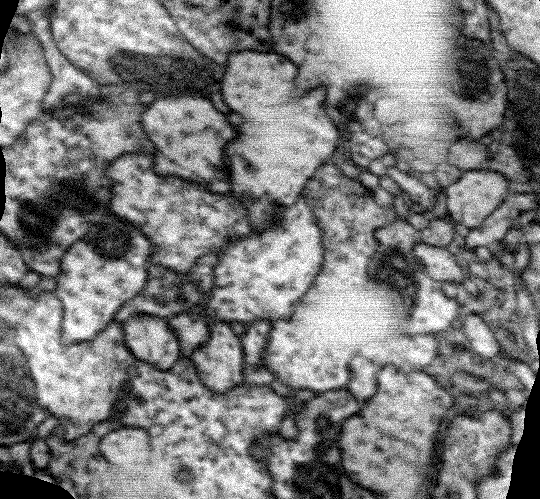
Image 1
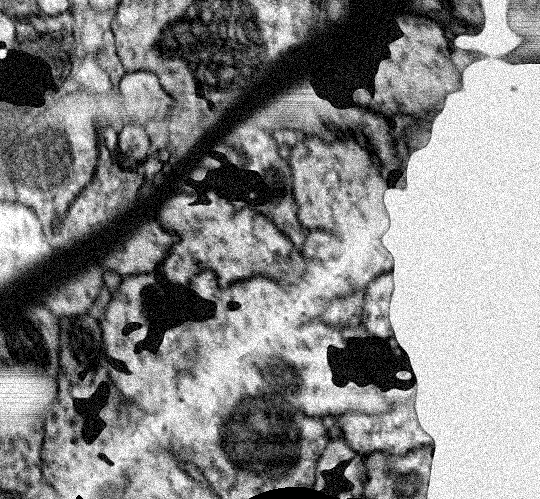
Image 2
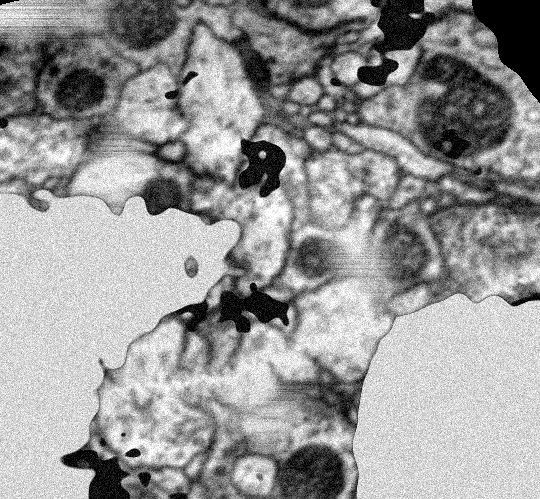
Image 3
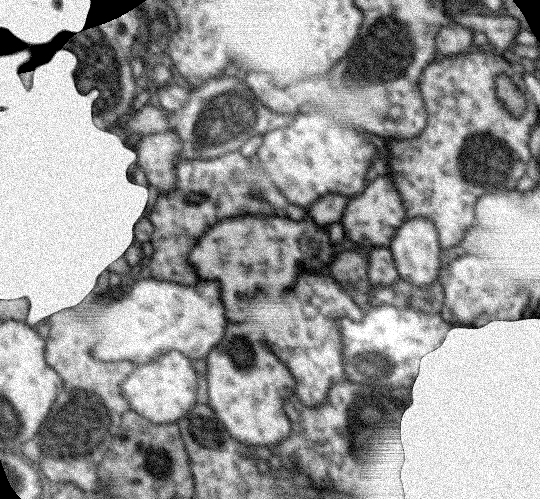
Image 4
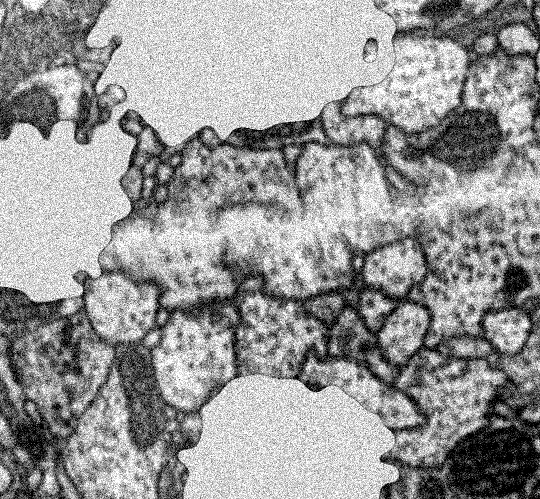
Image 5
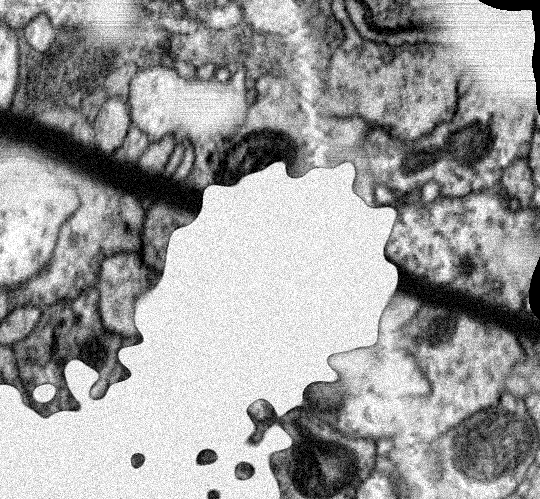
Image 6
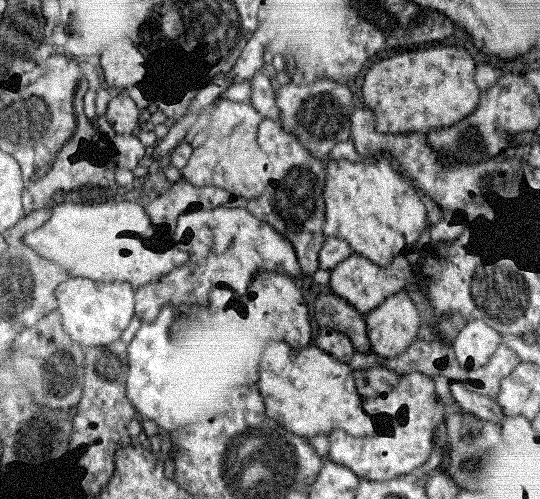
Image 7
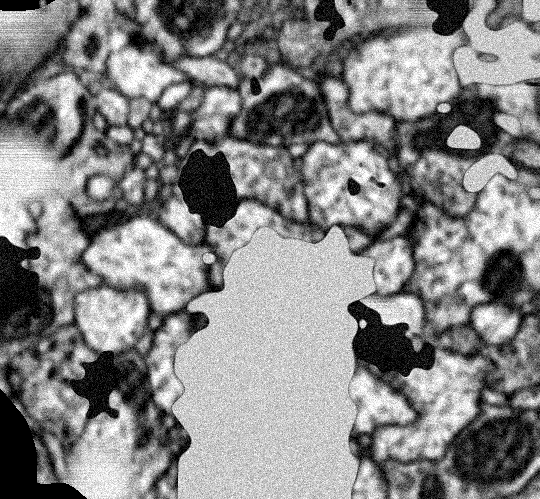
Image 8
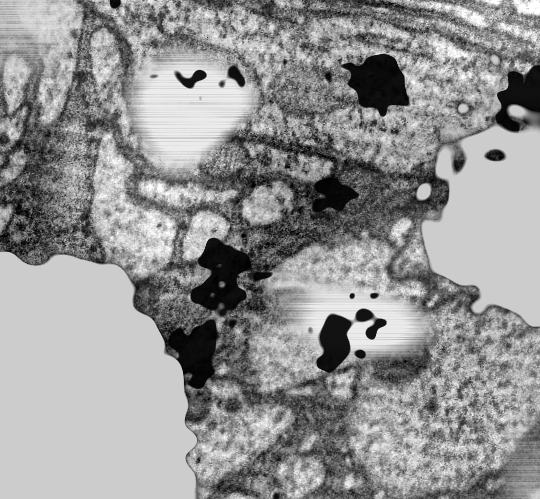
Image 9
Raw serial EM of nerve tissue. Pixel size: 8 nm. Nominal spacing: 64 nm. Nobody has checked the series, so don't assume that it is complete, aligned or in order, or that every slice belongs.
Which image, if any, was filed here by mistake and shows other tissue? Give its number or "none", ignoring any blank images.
9

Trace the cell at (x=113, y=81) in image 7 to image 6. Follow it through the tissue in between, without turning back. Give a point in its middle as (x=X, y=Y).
(x=161, y=101)

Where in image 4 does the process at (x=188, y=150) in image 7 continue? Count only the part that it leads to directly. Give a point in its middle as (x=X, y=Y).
(x=143, y=230)

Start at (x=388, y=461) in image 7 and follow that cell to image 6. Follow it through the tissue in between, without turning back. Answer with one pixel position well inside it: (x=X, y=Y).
(x=471, y=361)

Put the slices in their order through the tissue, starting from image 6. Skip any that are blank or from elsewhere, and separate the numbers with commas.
6, 1, 5, 8, 4, 2, 3, 7

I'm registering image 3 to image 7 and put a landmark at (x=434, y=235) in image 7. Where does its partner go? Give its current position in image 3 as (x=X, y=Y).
(x=343, y=398)

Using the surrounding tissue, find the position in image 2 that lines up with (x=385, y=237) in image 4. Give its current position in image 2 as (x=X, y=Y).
(x=370, y=276)

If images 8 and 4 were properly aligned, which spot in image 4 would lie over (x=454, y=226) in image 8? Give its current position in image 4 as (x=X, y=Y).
(x=420, y=140)

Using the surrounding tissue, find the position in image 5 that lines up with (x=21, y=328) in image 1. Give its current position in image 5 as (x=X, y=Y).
(x=428, y=464)

